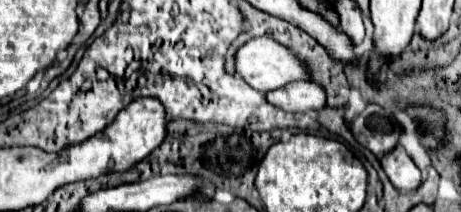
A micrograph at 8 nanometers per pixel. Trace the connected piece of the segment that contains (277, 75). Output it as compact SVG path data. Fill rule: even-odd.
M254 37L254 39L246 41L242 47L238 47L238 51L234 55L234 69L236 69L238 77L242 77L252 89L256 89L260 93L278 89L290 81L308 79L308 73L304 71L300 61L286 47L282 47L280 43L276 43L268 37Z

